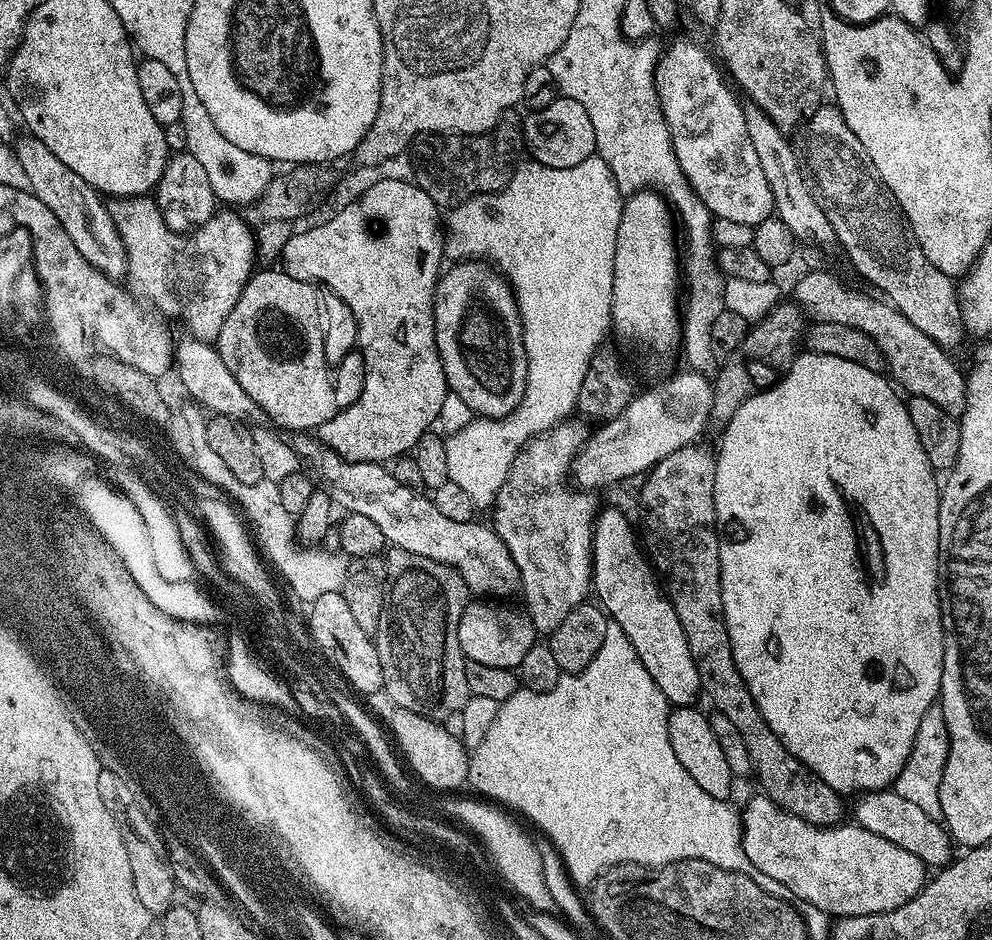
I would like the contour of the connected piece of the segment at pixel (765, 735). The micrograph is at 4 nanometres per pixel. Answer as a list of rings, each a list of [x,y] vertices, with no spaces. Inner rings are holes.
[[[697,442],[682,446],[682,450],[674,450],[674,454],[670,454],[666,458],[662,458],[650,471],[643,477],[644,485],[640,488],[640,504],[644,507],[644,532],[642,528],[642,547],[659,579],[662,581],[662,587],[668,597],[668,601],[674,606],[674,614],[678,614],[678,622],[682,622],[682,630],[686,634],[686,642],[690,646],[690,654],[694,658],[694,662],[698,666],[698,678],[700,679],[701,693],[713,705],[715,711],[730,718],[734,722],[735,728],[742,734],[742,739],[746,742],[746,748],[750,754],[750,762],[754,769],[754,776],[760,779],[763,795],[773,800],[778,807],[785,808],[790,814],[794,814],[798,818],[802,818],[806,822],[810,822],[819,828],[831,828],[834,824],[839,824],[845,819],[846,804],[842,801],[841,793],[836,792],[830,786],[826,786],[826,782],[822,782],[822,778],[818,778],[818,774],[814,774],[802,762],[798,762],[798,758],[794,758],[794,754],[790,754],[790,750],[786,750],[786,746],[782,746],[782,742],[778,738],[778,734],[774,734],[774,730],[770,730],[770,726],[766,726],[766,718],[762,718],[762,714],[758,710],[758,706],[754,702],[754,698],[750,694],[750,690],[746,690],[746,686],[742,682],[742,674],[738,674],[738,666],[734,662],[734,654],[730,650],[730,638],[728,631],[724,625],[722,616],[722,578],[720,577],[720,533],[716,526],[716,511],[714,510],[714,474],[716,473],[716,457],[713,449],[703,448],[703,443]]]

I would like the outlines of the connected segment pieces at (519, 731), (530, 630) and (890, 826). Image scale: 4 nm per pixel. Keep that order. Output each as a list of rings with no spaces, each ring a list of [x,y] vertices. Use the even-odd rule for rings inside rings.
[[[610,622],[606,626],[601,648],[581,672],[576,675],[561,675],[560,681],[548,693],[519,690],[509,700],[499,705],[497,716],[490,724],[485,738],[471,753],[467,783],[481,797],[500,796],[500,800],[508,800],[508,804],[516,804],[516,808],[524,808],[524,812],[528,812],[532,820],[540,820],[540,824],[548,828],[548,833],[551,833],[551,837],[560,846],[560,853],[563,853],[564,860],[568,860],[569,868],[576,876],[576,880],[580,880],[580,884],[585,885],[586,882],[591,882],[598,870],[607,864],[612,864],[612,860],[644,860],[644,864],[656,864],[658,862],[697,860],[698,857],[704,856],[702,862],[710,862],[714,866],[722,866],[726,870],[746,874],[746,878],[758,882],[762,890],[783,900],[791,901],[793,894],[787,886],[782,886],[782,882],[777,882],[775,878],[762,874],[758,866],[754,866],[750,858],[746,858],[746,850],[742,850],[740,841],[740,812],[732,809],[728,800],[719,800],[706,794],[706,790],[702,790],[702,786],[698,786],[698,782],[694,782],[694,778],[690,778],[690,774],[682,770],[682,762],[674,758],[674,749],[670,747],[670,734],[668,733],[669,711],[668,699],[662,694],[662,690],[658,690],[658,686],[654,686],[654,678],[646,674],[646,666],[642,666],[634,646],[630,646],[630,638],[622,634],[622,626]]]
[[[472,600],[465,605],[458,624],[459,648],[464,652],[465,659],[496,668],[514,670],[520,666],[524,655],[536,643],[538,634],[525,611],[518,611],[506,604],[509,603],[498,600]]]
[[[894,790],[878,792],[860,792],[855,797],[856,805],[851,805],[850,812],[855,823],[861,828],[870,830],[870,834],[878,834],[878,838],[886,838],[886,842],[894,842],[894,846],[902,846],[902,850],[910,850],[914,858],[918,858],[929,869],[939,870],[953,859],[954,841],[948,835],[940,820],[930,818],[915,802],[902,798]]]

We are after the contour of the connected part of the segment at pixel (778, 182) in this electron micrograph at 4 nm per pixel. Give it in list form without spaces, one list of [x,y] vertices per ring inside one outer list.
[[[750,104],[745,107],[746,132],[750,137],[750,144],[757,151],[758,162],[761,163],[762,172],[766,182],[771,188],[771,196],[774,198],[773,211],[780,220],[786,223],[791,232],[799,241],[810,240],[816,244],[832,244],[836,235],[829,220],[822,213],[804,177],[803,168],[800,167],[799,155],[792,146],[783,129],[774,125],[770,118],[766,118],[765,112],[756,105]]]

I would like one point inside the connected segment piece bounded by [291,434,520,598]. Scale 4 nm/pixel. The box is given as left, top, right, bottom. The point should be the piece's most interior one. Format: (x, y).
(410, 522)

